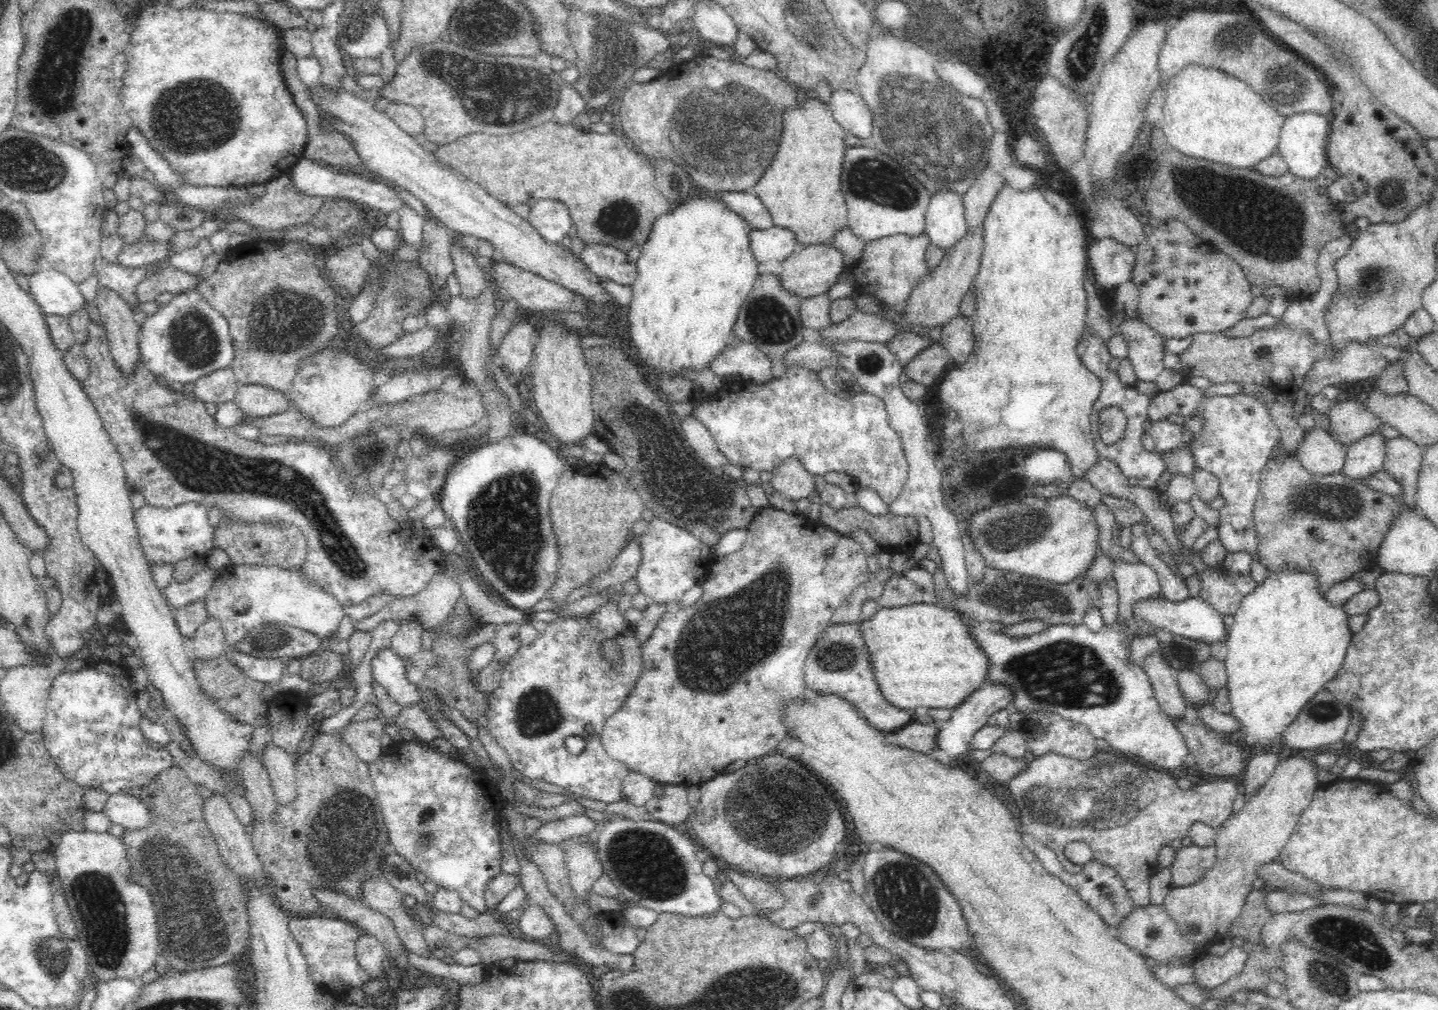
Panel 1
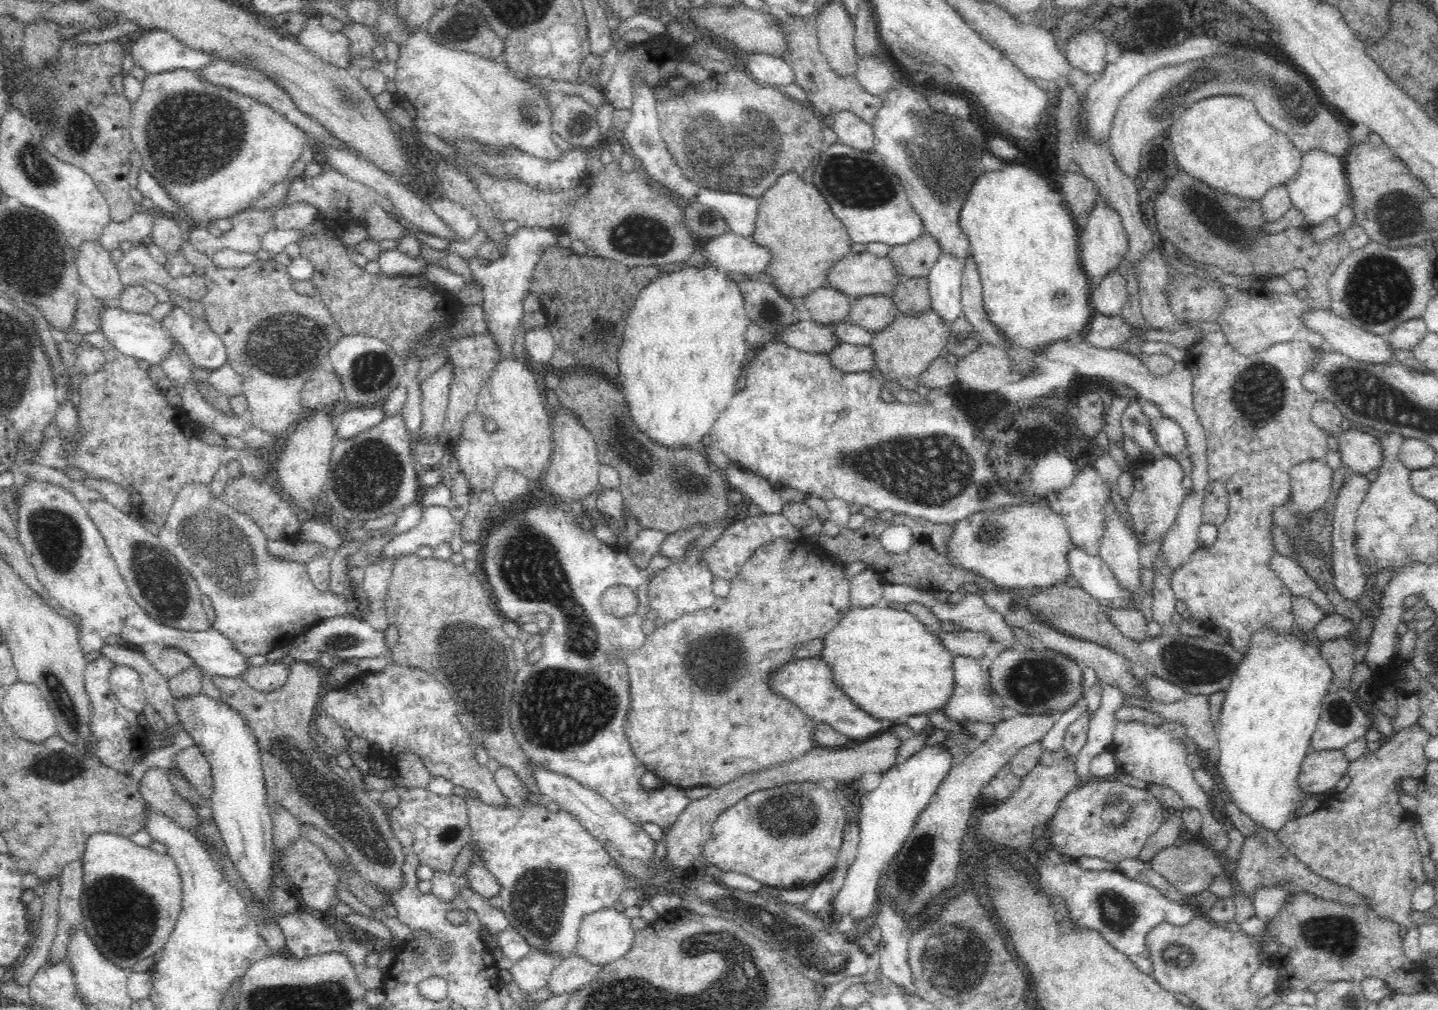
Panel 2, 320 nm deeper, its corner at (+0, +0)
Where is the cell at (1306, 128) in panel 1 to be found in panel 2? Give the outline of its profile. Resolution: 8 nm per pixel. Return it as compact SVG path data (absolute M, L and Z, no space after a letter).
M1306 150L1302 153L1302 162L1298 174L1286 182L1291 204L1304 214L1306 230L1322 224L1328 218L1334 218L1342 207L1349 203L1349 184L1345 176L1345 162L1323 150Z

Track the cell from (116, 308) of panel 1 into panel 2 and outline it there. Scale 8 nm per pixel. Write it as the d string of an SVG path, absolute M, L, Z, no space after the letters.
M84 242L75 260L81 285L88 287L94 298L116 304L125 288L111 252L99 242Z

